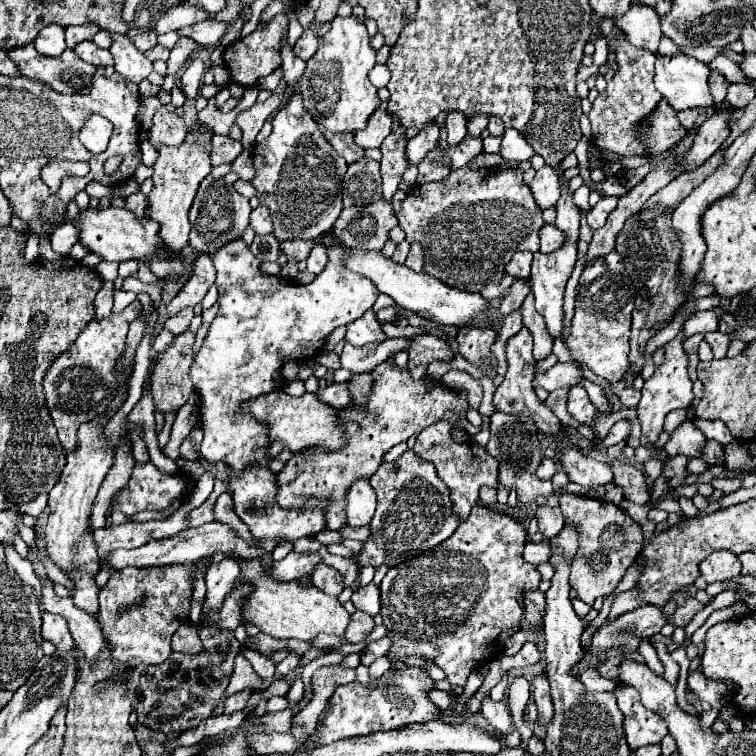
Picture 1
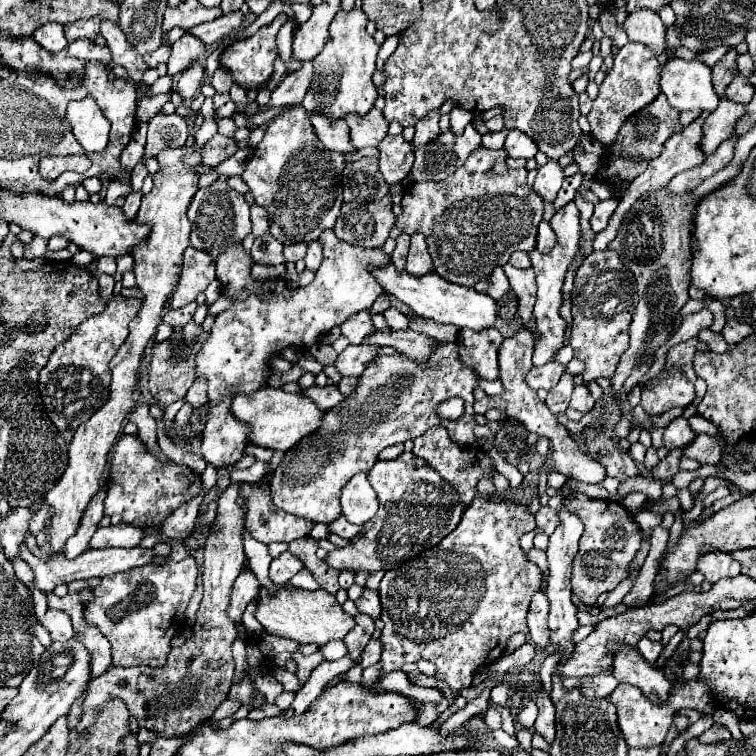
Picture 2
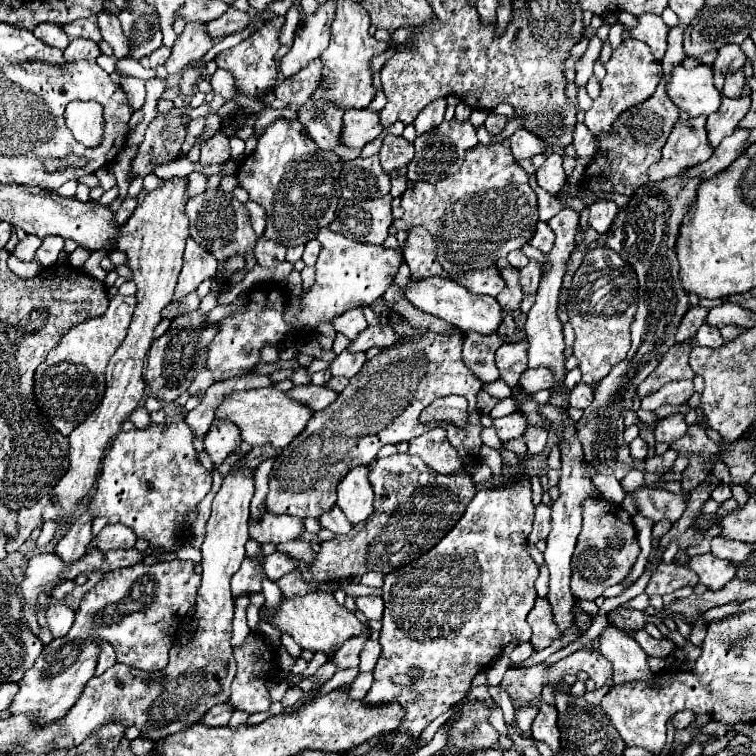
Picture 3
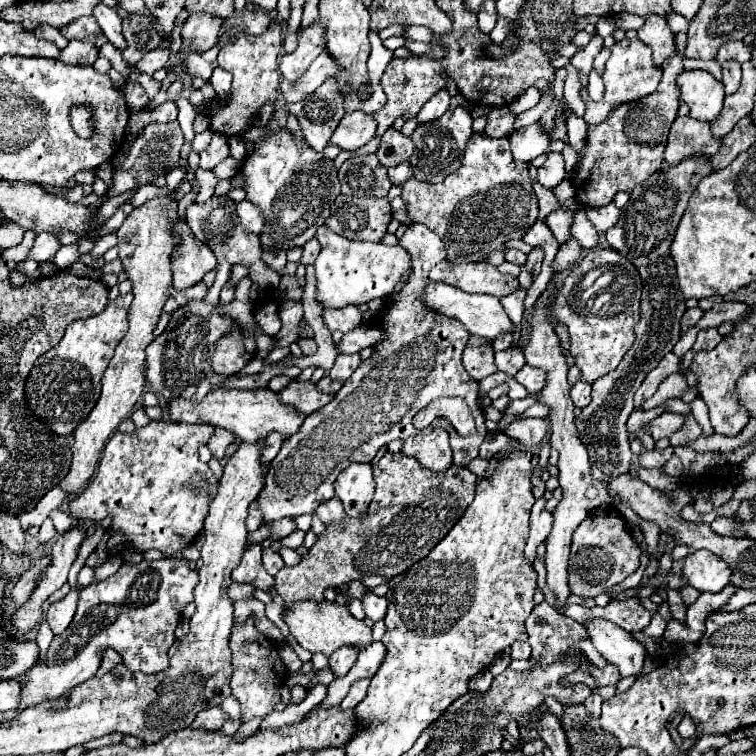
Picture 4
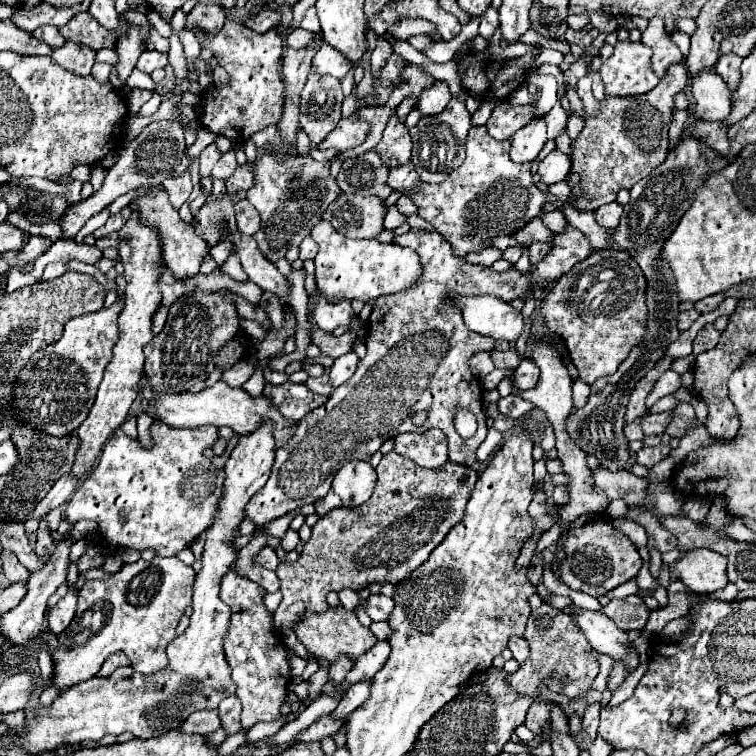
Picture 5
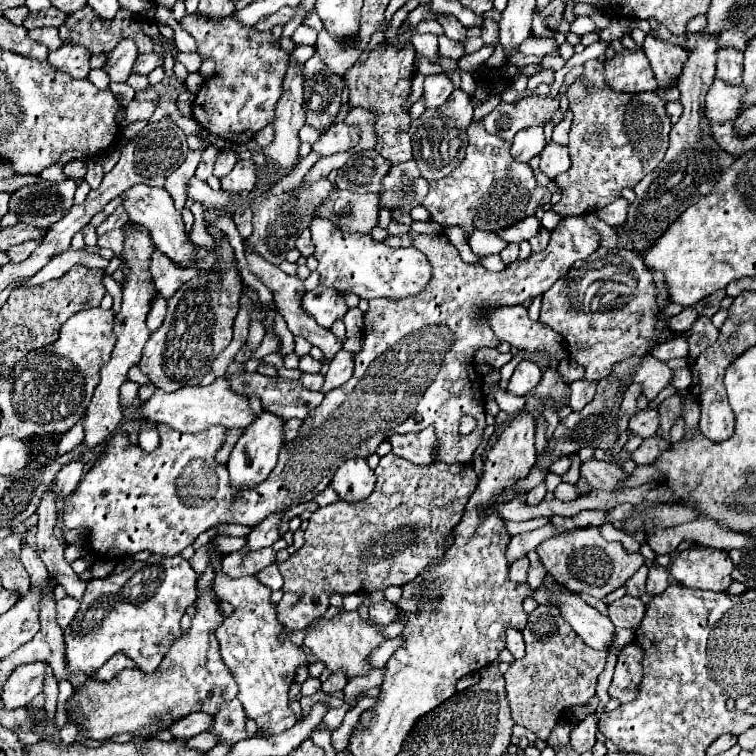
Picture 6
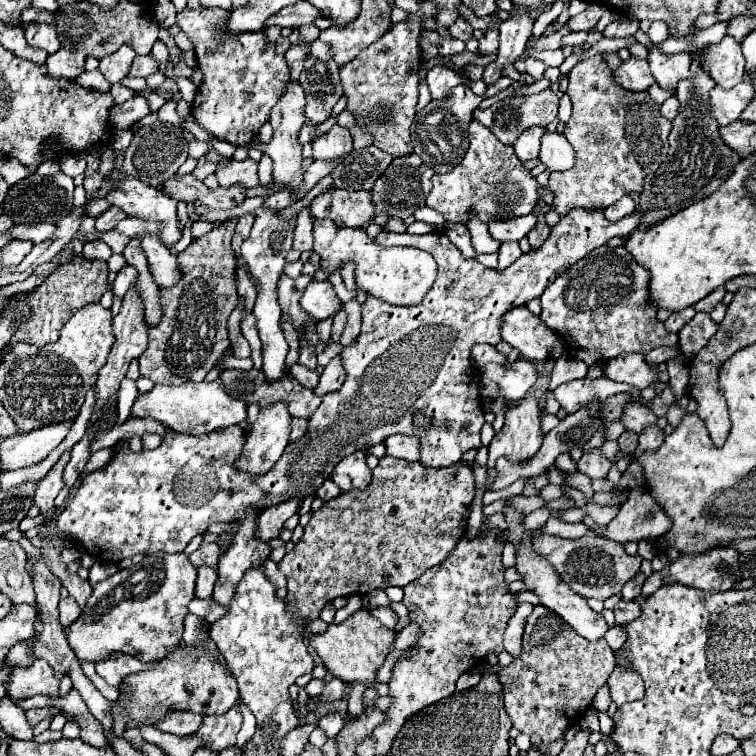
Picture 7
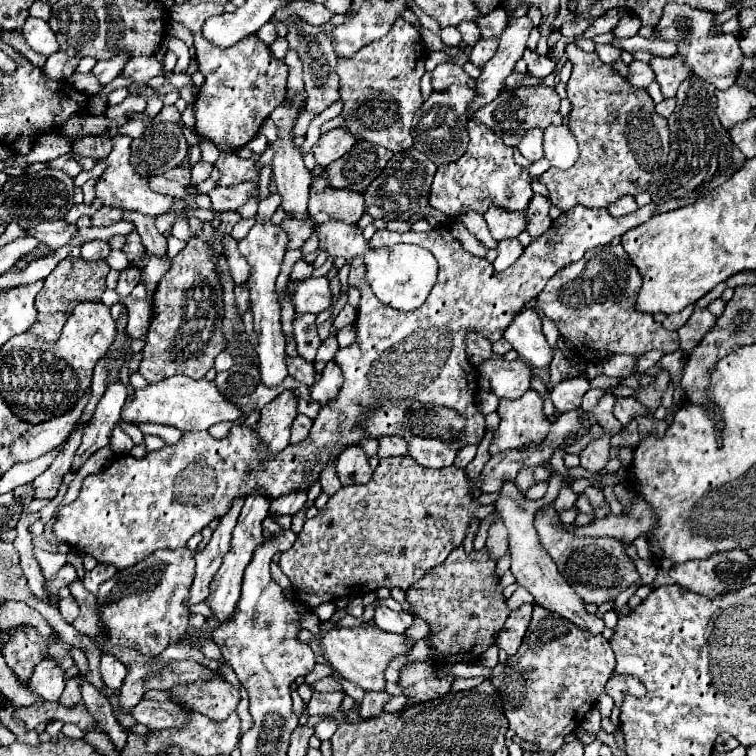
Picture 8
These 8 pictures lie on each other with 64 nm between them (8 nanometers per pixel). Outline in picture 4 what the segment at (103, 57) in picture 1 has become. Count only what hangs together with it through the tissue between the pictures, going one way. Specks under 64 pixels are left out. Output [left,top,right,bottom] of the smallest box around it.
[60,40,98,64]

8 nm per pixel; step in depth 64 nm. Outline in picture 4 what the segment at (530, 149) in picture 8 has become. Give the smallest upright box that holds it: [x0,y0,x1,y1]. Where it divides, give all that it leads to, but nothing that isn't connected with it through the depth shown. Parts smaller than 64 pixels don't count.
[510,124,550,162]

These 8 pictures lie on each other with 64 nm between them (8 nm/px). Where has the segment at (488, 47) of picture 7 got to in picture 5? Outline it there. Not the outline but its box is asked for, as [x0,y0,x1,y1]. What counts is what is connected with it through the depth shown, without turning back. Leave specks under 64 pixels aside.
[480,6,498,40]

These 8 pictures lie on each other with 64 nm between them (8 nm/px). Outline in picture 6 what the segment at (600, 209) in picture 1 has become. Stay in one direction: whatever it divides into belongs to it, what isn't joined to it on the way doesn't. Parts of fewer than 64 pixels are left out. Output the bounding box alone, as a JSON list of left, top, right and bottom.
[598,198,628,228]

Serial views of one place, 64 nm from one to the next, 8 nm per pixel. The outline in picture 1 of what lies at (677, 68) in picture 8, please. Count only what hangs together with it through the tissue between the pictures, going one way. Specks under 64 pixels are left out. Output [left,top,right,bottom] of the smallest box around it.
[612,2,660,52]

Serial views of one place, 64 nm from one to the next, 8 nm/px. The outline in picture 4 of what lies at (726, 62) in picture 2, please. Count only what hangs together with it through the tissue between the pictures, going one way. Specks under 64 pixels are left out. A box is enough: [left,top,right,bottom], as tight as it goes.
[716,40,750,62]

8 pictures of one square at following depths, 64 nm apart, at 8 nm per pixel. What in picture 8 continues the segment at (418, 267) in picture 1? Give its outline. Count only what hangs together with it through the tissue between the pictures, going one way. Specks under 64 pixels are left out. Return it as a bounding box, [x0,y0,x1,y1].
[54,202,656,570]

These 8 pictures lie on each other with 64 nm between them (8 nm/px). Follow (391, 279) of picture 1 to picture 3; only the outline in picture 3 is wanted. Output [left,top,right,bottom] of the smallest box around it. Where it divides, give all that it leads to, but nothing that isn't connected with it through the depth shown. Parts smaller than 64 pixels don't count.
[402,276,502,334]

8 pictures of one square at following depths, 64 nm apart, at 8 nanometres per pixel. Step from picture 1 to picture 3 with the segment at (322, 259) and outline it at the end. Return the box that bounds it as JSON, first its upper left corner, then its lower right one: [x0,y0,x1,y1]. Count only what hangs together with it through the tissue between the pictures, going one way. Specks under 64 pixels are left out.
[302,240,320,266]

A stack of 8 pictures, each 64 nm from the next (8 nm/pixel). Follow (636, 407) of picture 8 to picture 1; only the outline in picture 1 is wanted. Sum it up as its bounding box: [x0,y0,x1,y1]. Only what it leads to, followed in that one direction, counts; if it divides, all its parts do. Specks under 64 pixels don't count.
[664,420,708,458]

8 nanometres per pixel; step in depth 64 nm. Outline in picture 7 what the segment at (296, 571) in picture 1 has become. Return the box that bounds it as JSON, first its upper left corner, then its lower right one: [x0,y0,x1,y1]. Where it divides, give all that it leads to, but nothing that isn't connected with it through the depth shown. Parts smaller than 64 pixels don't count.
[212,510,272,604]

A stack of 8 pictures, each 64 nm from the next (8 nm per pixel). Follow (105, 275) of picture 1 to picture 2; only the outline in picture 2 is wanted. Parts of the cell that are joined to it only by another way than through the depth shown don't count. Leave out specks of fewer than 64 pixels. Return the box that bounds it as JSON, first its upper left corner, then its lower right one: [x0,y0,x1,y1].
[96,258,116,276]

